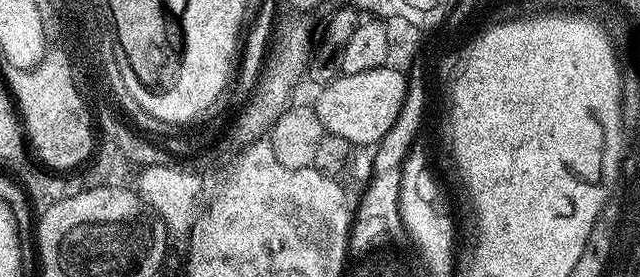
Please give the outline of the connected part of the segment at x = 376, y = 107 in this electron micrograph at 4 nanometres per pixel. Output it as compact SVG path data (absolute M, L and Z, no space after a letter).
M387 65L351 75L338 75L328 83L314 103L318 119L328 134L341 136L353 146L369 148L378 145L400 115L407 95L406 73Z

